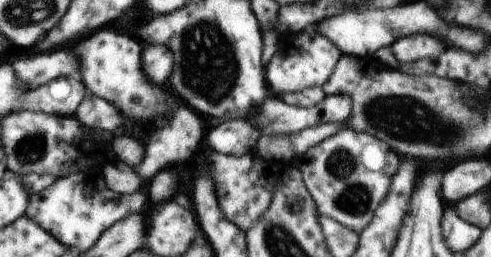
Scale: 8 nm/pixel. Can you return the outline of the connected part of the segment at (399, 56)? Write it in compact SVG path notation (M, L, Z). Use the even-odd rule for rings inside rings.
M416 33L398 39L390 46L390 51L399 63L412 63L418 59L430 58L432 55L442 53L446 49L446 43L440 43L442 39L438 35L424 35Z

